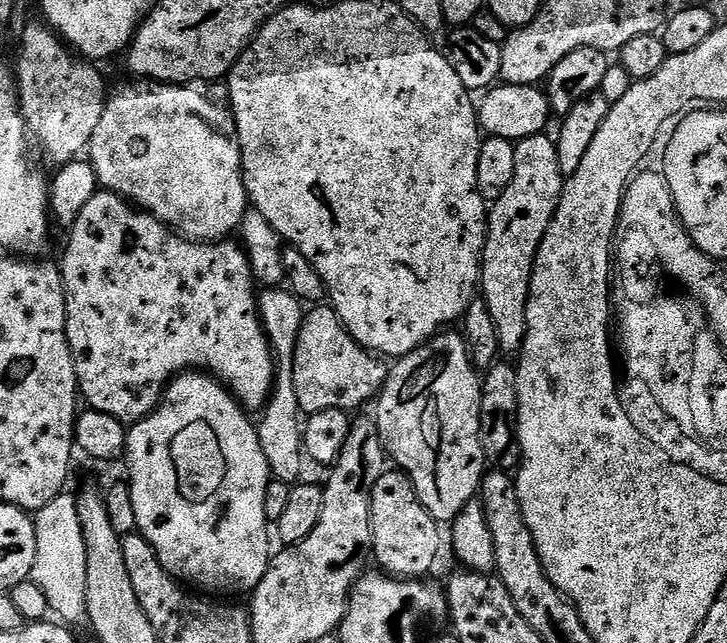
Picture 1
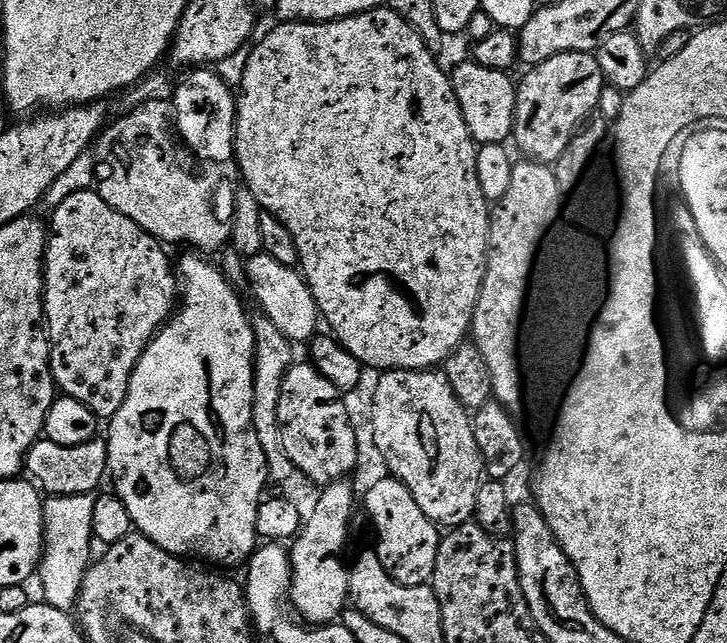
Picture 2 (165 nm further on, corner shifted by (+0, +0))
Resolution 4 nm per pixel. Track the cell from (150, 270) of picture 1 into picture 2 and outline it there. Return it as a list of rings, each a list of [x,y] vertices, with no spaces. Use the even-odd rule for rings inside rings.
[[[89,190],[70,194],[51,213],[50,231],[48,233],[48,248],[44,251],[44,319],[46,321],[46,331],[48,339],[52,345],[52,377],[56,380],[56,387],[63,395],[74,398],[78,402],[86,405],[90,411],[98,418],[111,418],[118,414],[122,402],[126,402],[128,397],[128,387],[130,378],[134,374],[134,366],[142,358],[146,346],[155,338],[156,333],[168,323],[178,304],[178,276],[174,271],[174,264],[168,261],[165,245],[154,239],[146,230],[142,230],[126,214],[114,210],[100,197],[99,191]]]

